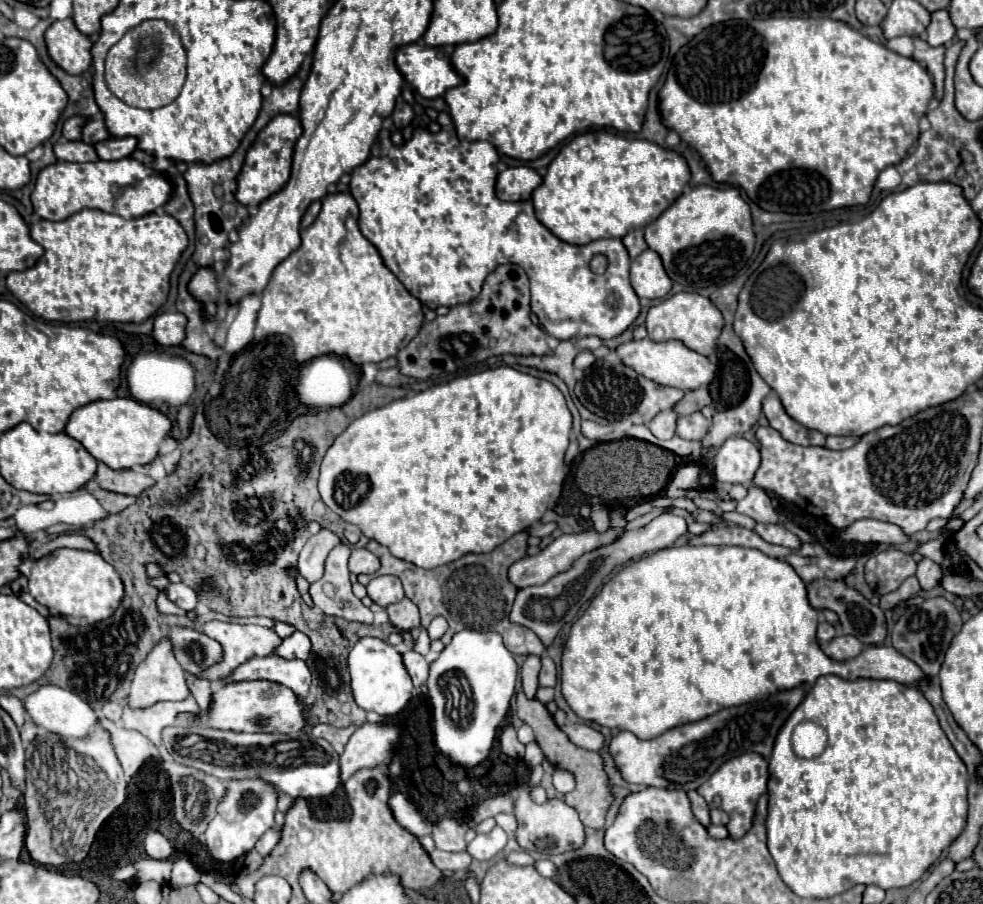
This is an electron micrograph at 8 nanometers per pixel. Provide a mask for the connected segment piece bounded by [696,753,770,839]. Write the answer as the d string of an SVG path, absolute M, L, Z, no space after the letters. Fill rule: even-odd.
M744 753L744 755L738 755L738 757L730 759L730 761L726 761L696 791L706 799L710 809L718 807L718 809L722 809L722 811L726 811L730 815L730 821L726 825L728 837L730 839L740 839L752 827L752 821L754 821L754 815L756 815L756 803L758 803L758 797L762 793L766 793L768 779L770 779L768 761L760 753Z

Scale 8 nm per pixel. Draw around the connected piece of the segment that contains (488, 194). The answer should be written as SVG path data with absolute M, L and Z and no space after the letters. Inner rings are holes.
M452 127L430 133L416 129L408 141L394 145L390 131L382 129L378 135L376 153L352 171L350 193L360 203L360 231L380 251L386 267L406 285L406 289L430 309L440 305L452 307L456 303L470 303L490 271L502 263L516 263L524 267L530 281L530 306L540 319L546 333L568 341L574 337L596 335L612 339L622 335L640 315L640 299L632 291L628 279L630 255L622 239L598 239L588 245L570 245L552 235L534 215L530 201L506 203L494 193L498 175L498 151L488 141L460 141ZM596 253L608 257L604 275L594 275L588 267Z

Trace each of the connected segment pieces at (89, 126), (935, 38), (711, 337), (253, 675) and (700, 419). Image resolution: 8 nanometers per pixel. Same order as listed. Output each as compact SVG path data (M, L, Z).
M90 119L82 131L82 141L84 143L100 143L100 141L106 141L110 137L106 125L102 121L96 121L96 119Z
M946 9L934 11L932 13L932 23L928 25L928 31L926 33L928 33L926 35L926 41L932 47L938 47L938 45L944 45L944 43L952 41L956 37L956 27L950 21L950 13Z
M676 293L664 299L662 303L654 305L648 311L646 317L646 329L648 329L648 339L652 341L668 341L668 339L678 339L686 347L698 351L700 355L712 355L716 349L716 341L722 333L724 319L718 307L708 299L698 293Z
M266 655L266 657L252 657L244 665L240 665L228 681L254 681L254 679L268 679L282 683L296 691L300 699L308 695L310 689L310 669L302 659L284 659L280 655Z
M692 413L692 415L686 415L686 417L680 417L678 419L678 429L676 429L676 435L682 437L682 439L702 439L710 429L710 421L700 413Z

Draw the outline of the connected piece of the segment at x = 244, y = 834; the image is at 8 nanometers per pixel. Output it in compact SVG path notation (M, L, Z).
M256 777L256 779L234 779L226 783L226 793L222 795L218 809L216 809L216 817L208 823L208 829L204 831L206 837L206 847L212 853L214 859L218 861L234 861L240 855L248 853L254 843L270 829L274 827L274 815L278 811L276 803L278 803L280 793L266 783L264 779Z

